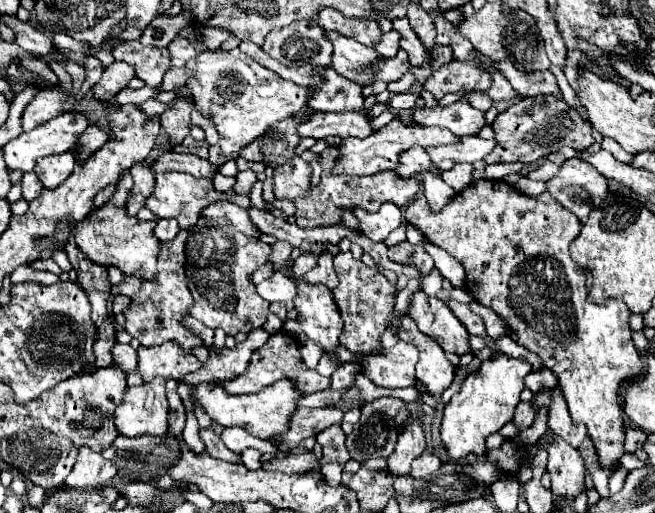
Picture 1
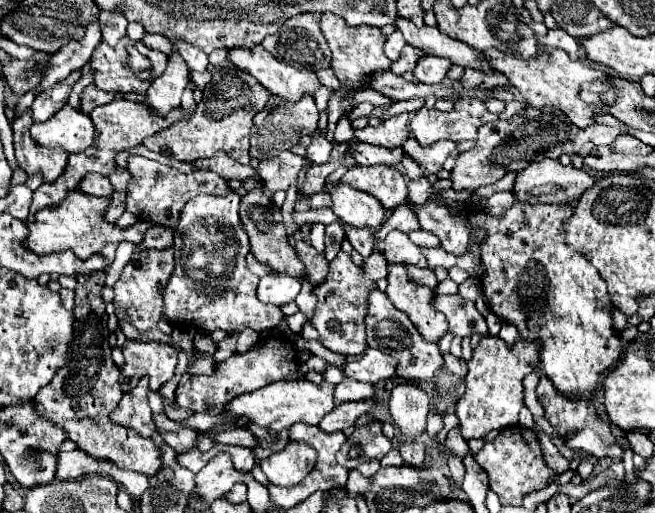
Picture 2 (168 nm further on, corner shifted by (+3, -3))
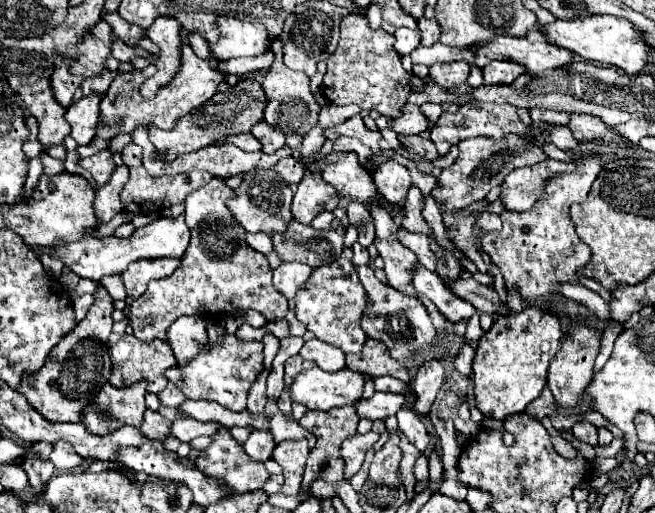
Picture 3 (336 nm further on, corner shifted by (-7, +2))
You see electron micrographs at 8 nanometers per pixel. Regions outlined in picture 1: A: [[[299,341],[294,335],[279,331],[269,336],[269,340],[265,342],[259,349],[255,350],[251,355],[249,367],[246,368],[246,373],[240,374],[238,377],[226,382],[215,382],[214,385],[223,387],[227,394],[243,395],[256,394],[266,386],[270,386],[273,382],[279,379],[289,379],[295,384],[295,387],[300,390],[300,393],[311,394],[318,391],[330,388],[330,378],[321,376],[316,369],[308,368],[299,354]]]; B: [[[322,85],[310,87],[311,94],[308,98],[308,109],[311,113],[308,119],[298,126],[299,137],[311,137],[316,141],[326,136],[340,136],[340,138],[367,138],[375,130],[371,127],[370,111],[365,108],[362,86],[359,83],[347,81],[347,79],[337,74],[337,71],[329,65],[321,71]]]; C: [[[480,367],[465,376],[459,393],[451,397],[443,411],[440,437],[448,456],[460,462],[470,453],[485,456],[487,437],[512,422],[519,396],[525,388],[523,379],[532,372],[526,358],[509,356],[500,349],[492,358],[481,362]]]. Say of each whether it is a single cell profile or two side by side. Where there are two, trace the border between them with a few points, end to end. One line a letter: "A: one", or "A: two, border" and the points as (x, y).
A: one
B: two, border (311, 111), (359, 112), (369, 117)
C: one

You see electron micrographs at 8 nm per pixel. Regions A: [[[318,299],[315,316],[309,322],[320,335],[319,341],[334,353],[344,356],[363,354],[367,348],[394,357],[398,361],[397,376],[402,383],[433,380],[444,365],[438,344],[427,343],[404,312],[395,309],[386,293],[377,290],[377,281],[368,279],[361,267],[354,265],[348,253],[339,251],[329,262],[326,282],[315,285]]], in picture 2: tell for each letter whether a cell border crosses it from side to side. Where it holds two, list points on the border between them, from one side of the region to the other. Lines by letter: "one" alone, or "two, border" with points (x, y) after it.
A: two, border (377, 290), (367, 298), (367, 315), (364, 320), (367, 347)

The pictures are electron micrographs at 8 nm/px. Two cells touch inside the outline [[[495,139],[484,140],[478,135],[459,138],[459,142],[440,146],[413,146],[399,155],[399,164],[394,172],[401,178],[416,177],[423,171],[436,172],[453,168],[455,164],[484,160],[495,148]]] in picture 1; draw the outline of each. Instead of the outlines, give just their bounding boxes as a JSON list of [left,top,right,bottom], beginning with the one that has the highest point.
[[425,135,495,171],[394,146,441,178]]

